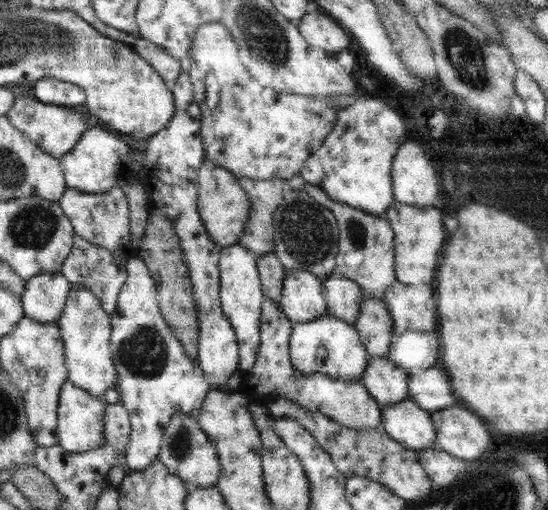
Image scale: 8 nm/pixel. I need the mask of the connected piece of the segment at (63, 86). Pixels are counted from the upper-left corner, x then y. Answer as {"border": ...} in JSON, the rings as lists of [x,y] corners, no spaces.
{"border":[[[42,78],[34,84],[34,95],[38,101],[54,105],[82,105],[85,103],[85,91],[67,81],[54,78]]]}

